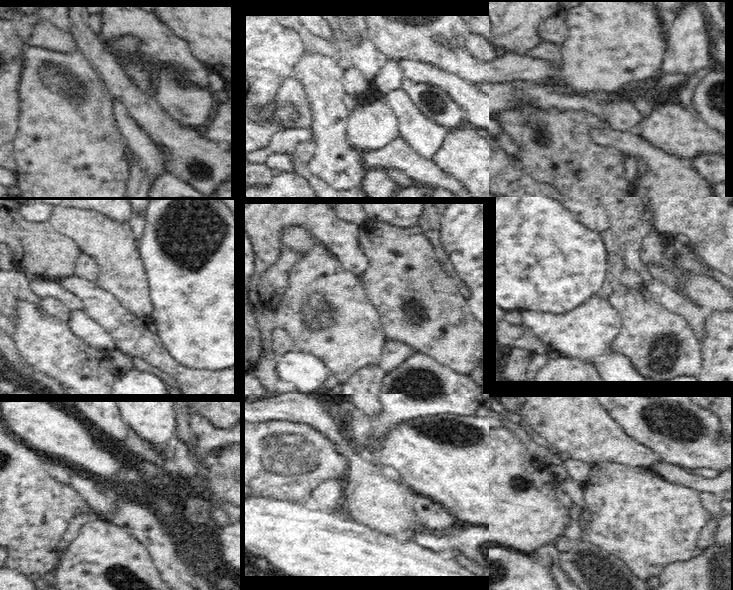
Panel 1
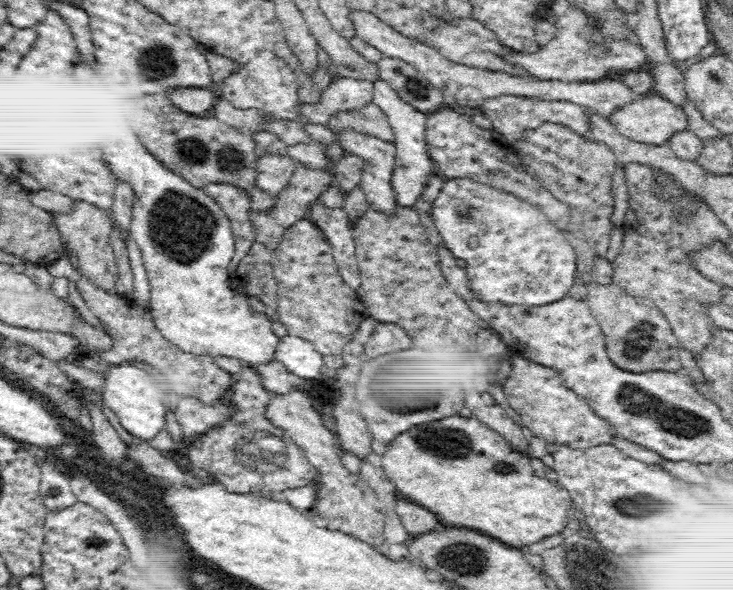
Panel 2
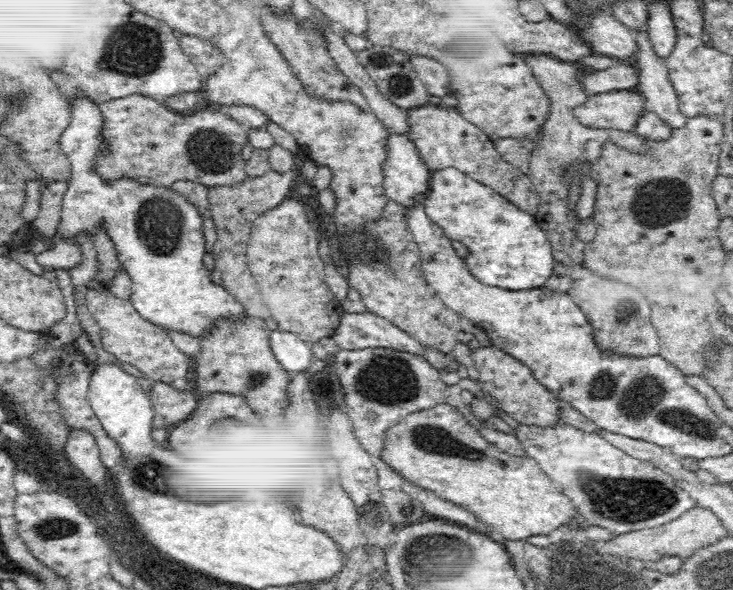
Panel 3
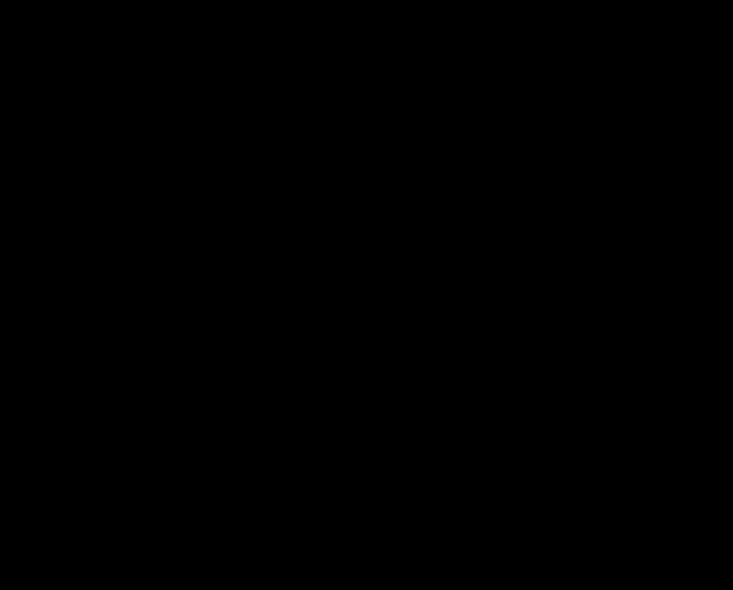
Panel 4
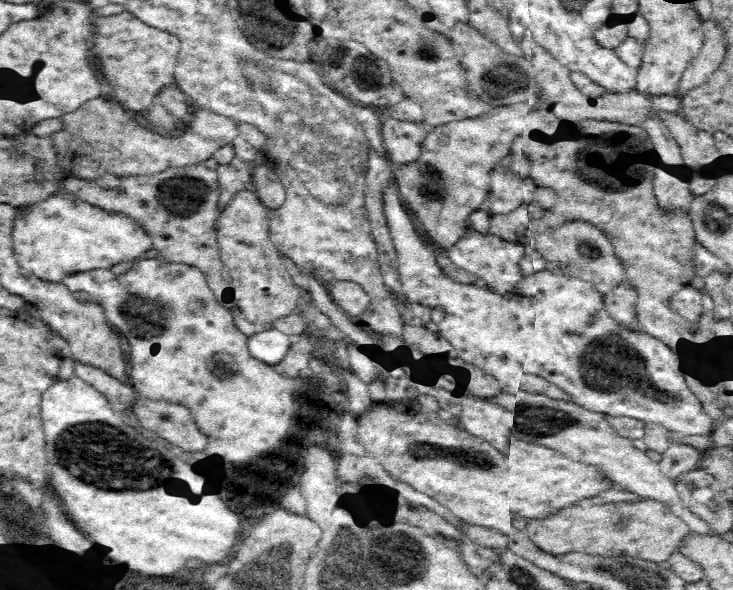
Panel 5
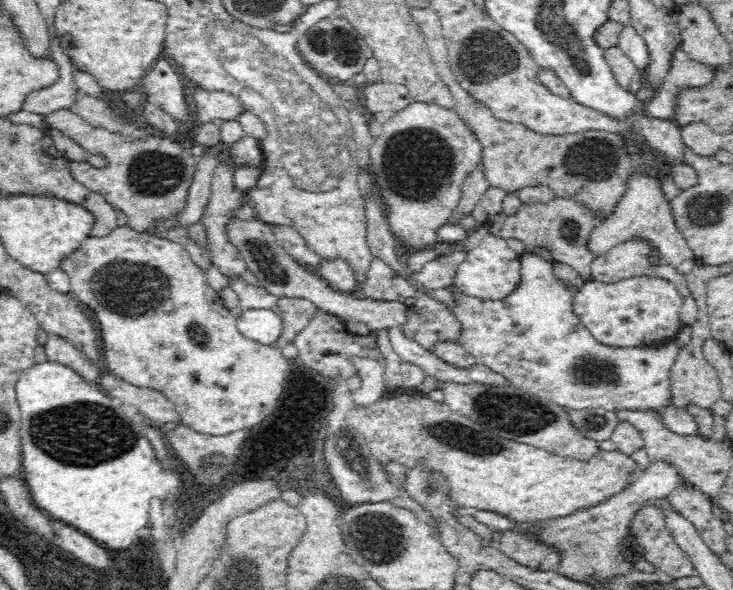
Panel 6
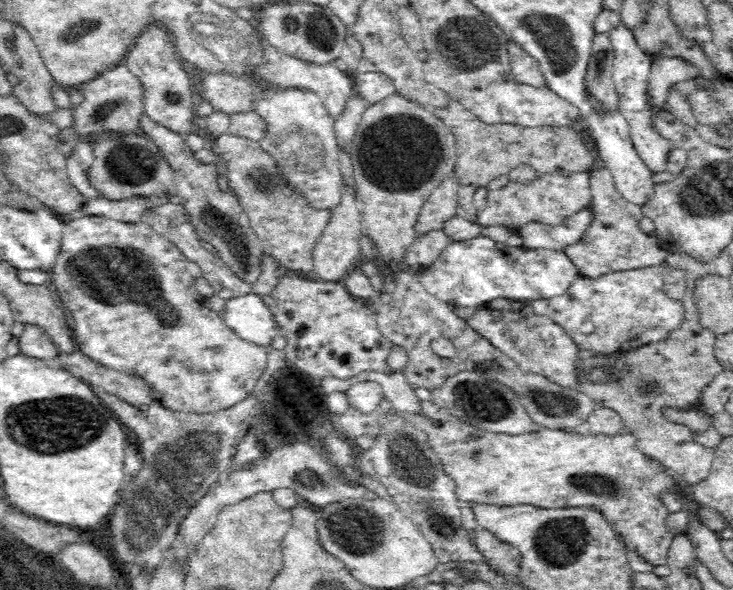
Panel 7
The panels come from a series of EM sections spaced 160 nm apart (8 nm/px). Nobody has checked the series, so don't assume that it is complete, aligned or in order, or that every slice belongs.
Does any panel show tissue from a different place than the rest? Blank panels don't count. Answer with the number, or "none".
none

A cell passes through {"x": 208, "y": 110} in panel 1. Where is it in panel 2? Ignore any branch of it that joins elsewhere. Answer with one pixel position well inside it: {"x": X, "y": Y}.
{"x": 194, "y": 101}

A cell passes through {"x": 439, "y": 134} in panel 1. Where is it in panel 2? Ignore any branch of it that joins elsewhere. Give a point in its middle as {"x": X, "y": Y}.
{"x": 412, "y": 166}

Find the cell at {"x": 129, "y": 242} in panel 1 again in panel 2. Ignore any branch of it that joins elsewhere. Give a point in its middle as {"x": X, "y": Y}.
{"x": 86, "y": 232}

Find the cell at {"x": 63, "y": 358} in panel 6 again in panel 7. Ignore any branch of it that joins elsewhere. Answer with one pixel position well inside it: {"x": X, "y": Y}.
{"x": 31, "y": 340}

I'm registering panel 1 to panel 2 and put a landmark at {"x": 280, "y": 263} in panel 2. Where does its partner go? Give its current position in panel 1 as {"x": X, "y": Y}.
{"x": 274, "y": 270}

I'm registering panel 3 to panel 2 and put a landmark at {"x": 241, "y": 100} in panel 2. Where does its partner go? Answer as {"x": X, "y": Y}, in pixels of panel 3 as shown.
{"x": 241, "y": 100}

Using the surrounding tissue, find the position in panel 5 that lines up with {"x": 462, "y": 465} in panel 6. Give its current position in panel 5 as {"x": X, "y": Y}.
{"x": 461, "y": 477}

